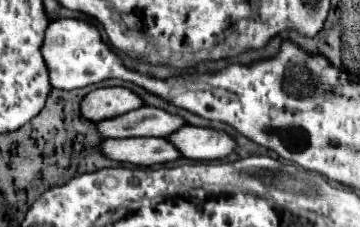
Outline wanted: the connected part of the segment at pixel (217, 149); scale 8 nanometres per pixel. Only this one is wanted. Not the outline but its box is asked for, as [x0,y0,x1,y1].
[168,126,236,160]

